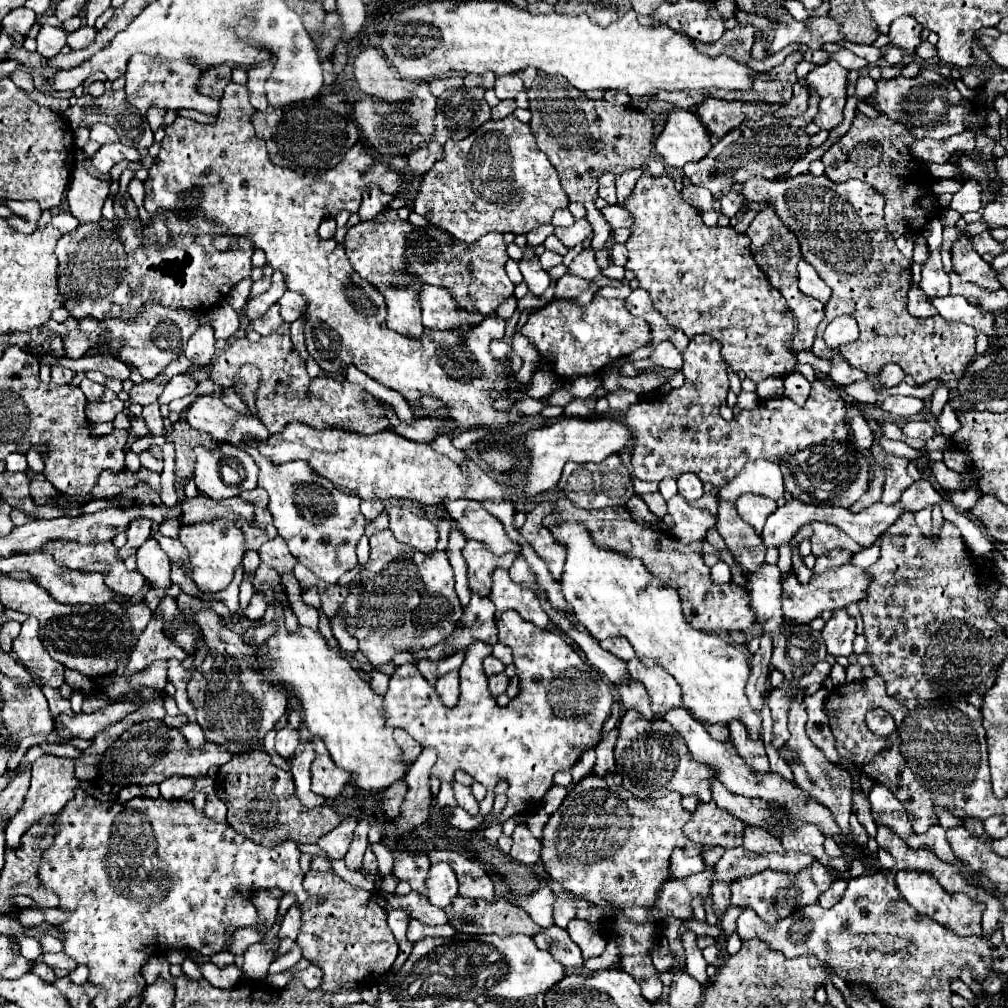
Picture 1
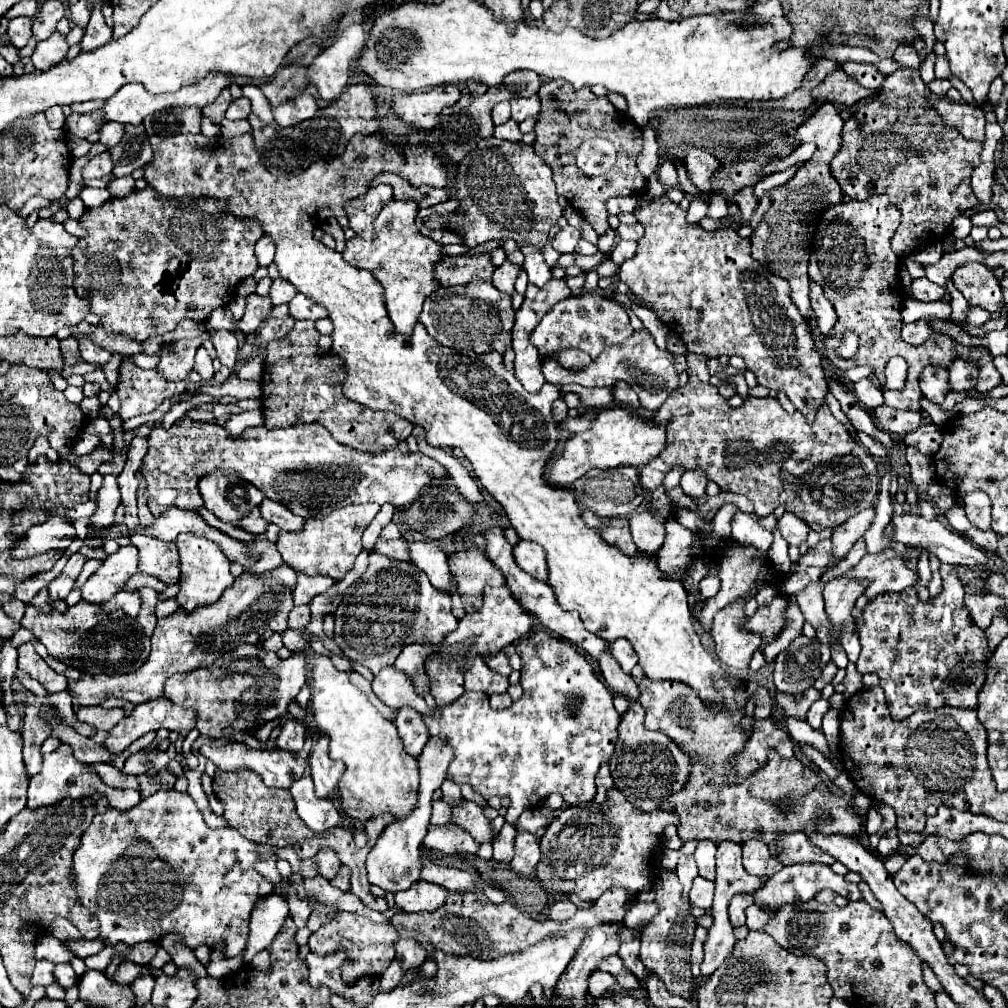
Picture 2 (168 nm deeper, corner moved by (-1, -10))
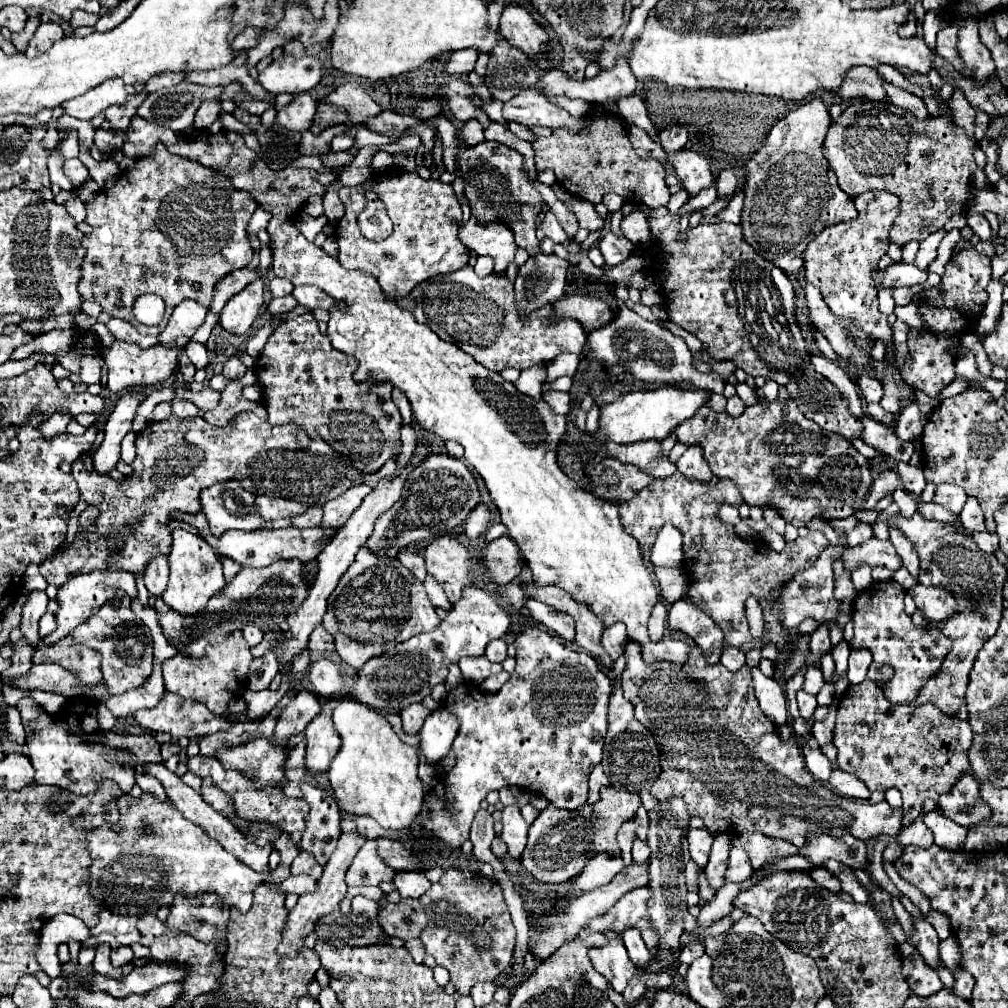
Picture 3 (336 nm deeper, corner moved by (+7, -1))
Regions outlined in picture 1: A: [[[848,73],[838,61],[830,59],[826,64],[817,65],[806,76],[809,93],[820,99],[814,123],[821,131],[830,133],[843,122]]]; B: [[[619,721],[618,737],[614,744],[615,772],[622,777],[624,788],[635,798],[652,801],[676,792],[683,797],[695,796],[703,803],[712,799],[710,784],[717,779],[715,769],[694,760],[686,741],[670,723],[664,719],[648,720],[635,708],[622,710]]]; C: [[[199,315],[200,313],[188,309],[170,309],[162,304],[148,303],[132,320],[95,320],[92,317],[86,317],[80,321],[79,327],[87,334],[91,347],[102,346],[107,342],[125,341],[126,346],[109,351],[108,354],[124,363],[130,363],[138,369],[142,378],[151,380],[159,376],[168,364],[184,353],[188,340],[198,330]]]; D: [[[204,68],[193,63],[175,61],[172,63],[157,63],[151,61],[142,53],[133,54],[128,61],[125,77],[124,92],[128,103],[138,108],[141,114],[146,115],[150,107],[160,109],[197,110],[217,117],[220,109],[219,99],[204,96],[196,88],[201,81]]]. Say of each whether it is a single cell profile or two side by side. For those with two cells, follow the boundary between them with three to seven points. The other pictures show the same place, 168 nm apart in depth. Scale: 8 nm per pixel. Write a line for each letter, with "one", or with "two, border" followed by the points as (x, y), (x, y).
A: one
B: one
C: one
D: one

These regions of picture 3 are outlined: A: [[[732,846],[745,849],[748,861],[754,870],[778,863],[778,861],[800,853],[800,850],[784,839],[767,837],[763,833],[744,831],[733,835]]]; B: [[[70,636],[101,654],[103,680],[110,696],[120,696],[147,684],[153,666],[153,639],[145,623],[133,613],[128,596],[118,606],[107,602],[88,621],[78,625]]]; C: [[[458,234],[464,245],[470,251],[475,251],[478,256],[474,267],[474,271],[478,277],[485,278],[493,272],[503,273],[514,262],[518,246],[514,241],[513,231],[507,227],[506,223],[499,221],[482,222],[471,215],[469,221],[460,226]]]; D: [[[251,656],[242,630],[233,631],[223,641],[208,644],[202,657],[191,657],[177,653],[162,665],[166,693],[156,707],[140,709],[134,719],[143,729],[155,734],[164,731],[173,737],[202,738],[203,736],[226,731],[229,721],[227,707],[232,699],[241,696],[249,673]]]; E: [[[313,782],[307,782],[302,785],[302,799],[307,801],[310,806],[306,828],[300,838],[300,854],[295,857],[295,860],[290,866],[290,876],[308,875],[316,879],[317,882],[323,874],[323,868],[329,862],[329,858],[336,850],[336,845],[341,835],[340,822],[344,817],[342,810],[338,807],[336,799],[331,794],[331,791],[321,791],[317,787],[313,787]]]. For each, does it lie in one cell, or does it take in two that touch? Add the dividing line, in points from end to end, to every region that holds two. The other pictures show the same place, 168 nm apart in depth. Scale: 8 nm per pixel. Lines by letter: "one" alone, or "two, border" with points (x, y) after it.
A: one
B: one
C: two, border (478, 256), (488, 255), (493, 260), (494, 271)
D: two, border (166, 692), (176, 692), (194, 698), (216, 714), (226, 713)
E: two, border (300, 852), (306, 852), (322, 868)

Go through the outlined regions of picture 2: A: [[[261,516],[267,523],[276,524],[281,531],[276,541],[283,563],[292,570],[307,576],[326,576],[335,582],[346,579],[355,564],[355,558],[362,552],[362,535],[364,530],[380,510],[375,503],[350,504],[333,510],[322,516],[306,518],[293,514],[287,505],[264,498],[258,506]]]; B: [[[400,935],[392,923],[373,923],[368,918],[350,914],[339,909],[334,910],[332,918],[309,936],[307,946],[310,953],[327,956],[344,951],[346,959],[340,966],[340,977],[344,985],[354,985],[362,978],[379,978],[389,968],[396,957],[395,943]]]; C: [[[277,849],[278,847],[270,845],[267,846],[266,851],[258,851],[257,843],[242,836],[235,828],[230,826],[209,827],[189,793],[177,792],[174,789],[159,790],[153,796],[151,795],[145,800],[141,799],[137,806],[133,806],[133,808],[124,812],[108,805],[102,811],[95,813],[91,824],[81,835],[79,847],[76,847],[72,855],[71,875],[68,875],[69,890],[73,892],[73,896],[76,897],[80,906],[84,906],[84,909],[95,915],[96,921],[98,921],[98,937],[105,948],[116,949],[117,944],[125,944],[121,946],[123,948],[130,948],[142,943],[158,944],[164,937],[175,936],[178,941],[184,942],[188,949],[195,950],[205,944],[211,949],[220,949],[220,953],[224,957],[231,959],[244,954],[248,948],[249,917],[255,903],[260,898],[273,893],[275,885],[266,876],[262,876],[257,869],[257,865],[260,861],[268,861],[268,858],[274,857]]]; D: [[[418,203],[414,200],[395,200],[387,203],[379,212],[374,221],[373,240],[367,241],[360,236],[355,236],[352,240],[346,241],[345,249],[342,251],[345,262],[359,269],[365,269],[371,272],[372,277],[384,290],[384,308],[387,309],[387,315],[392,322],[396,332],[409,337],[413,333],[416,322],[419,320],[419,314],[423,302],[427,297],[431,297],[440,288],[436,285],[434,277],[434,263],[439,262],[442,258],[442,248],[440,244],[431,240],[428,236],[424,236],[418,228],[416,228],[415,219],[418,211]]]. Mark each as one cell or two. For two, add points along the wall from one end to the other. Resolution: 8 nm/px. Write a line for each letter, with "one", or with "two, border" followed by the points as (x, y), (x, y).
A: two, border (305, 518), (302, 525), (296, 530), (281, 529)
B: one
C: one
D: one

